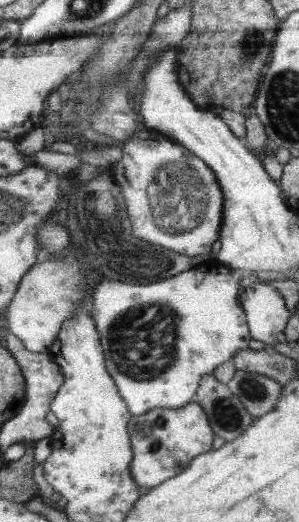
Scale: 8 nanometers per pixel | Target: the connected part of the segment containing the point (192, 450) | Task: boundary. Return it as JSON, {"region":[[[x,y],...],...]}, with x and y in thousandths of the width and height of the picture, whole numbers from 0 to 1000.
{"region":[[[639,766],[599,784],[508,782],[485,793],[441,797],[425,818],[445,862],[438,908],[465,933],[508,937],[538,923],[599,908],[659,872],[699,866],[712,856],[709,816],[672,776]]]}

